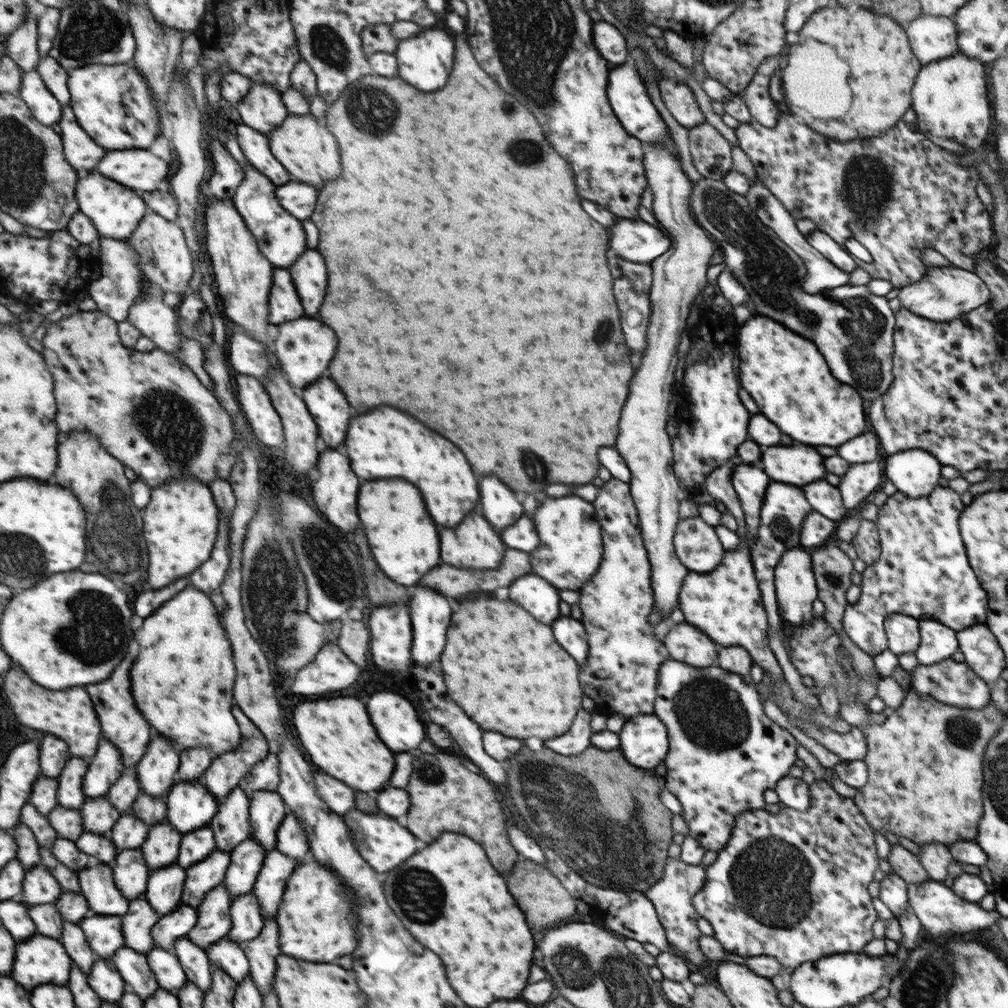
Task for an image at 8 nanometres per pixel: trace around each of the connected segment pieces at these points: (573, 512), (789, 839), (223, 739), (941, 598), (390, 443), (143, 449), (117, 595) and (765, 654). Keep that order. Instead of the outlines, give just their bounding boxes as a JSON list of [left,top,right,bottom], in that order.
[[530,496,602,591],[694,777,878,978],[136,585,243,756],[843,488,990,657],[348,406,480,528],[43,308,239,488],[3,570,136,690],[680,544,783,683]]

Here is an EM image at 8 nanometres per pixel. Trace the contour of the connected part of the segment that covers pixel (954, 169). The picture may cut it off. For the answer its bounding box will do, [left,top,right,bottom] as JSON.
[735,110,992,289]

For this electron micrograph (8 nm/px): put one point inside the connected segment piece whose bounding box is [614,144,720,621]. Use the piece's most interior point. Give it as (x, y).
(681, 275)

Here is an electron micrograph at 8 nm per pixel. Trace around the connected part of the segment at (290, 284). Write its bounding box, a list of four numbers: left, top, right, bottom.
[271,267,306,326]

